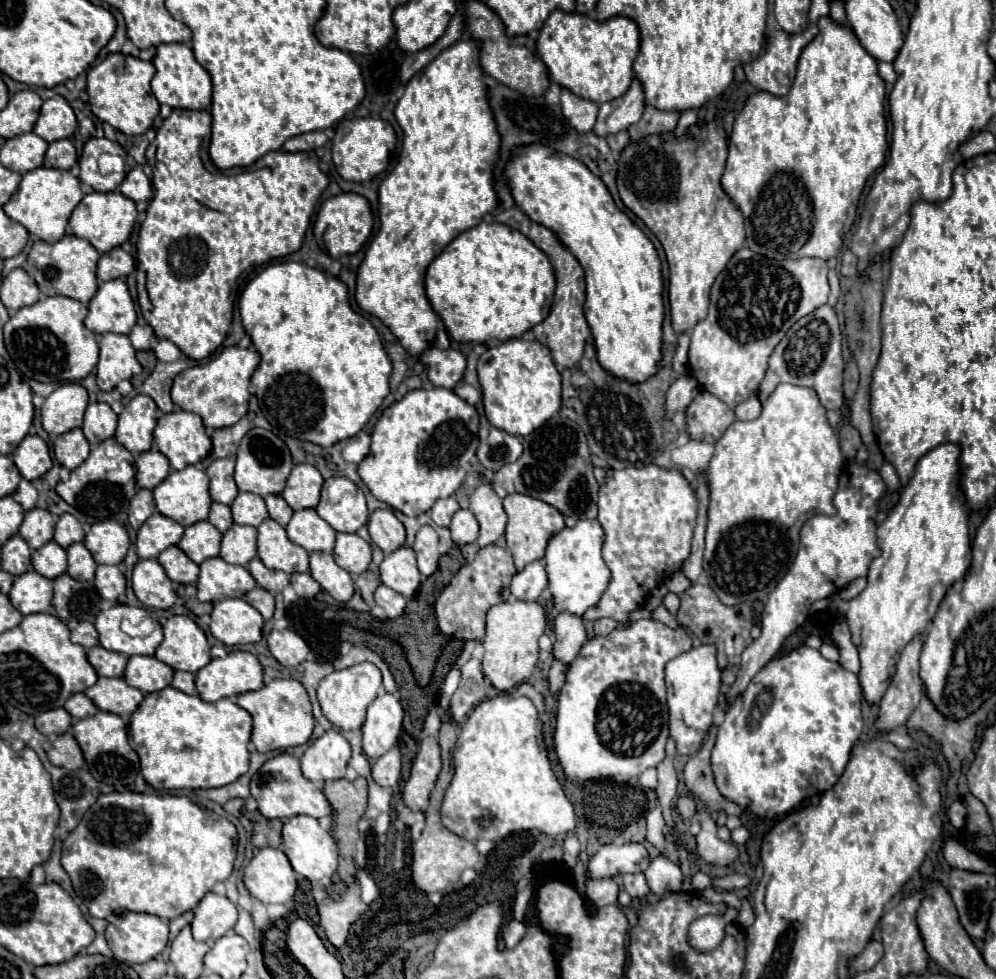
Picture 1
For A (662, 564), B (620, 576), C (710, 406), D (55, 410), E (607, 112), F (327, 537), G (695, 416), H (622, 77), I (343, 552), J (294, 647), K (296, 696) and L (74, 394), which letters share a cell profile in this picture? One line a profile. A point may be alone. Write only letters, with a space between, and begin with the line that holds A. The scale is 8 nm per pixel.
A B
C G
D L
E
F
H
I
J
K

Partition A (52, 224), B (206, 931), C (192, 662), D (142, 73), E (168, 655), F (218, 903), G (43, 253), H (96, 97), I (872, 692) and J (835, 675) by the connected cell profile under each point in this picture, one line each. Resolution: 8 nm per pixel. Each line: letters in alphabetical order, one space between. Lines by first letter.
A
B F
C E
D H
G
I
J

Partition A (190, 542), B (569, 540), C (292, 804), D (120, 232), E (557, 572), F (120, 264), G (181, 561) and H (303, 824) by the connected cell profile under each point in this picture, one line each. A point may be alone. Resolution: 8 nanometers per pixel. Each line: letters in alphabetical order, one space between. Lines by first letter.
A
B E
C
D
F
G
H

